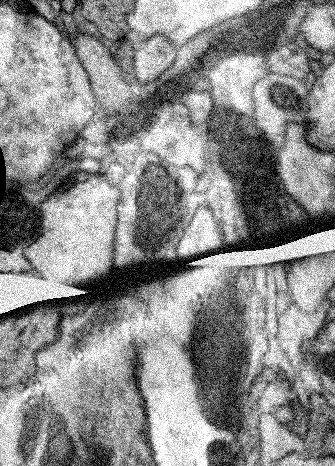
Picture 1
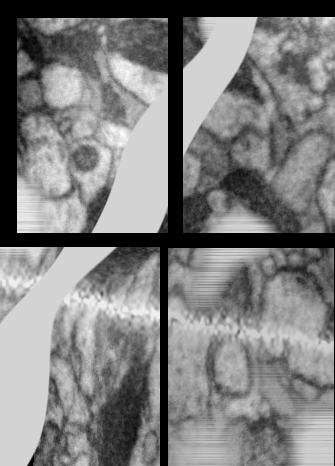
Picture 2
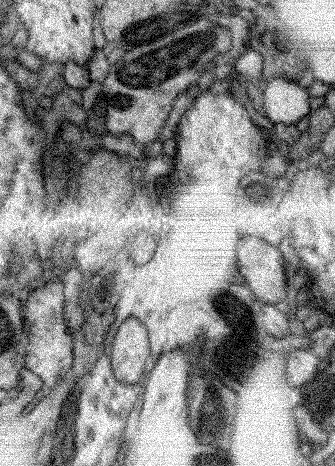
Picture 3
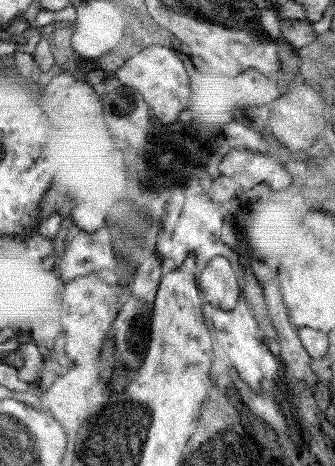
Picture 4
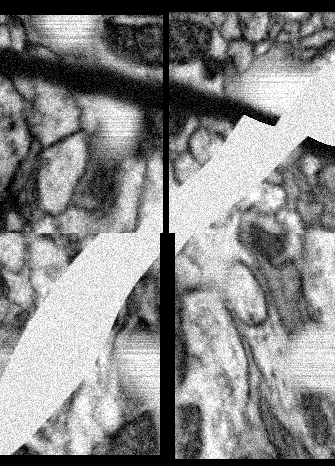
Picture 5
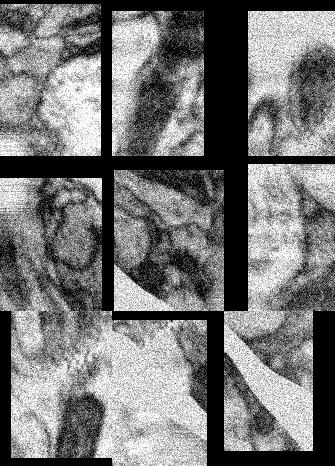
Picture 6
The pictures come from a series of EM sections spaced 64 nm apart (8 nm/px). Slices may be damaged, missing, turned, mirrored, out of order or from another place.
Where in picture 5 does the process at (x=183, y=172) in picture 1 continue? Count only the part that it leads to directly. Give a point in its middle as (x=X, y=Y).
(x=187, y=169)

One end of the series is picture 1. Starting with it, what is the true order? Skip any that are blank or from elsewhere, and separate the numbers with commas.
1, 2, 6, 4, 5, 3

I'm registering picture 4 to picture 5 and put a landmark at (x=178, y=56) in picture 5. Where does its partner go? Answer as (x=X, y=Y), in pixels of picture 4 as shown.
(x=220, y=22)

